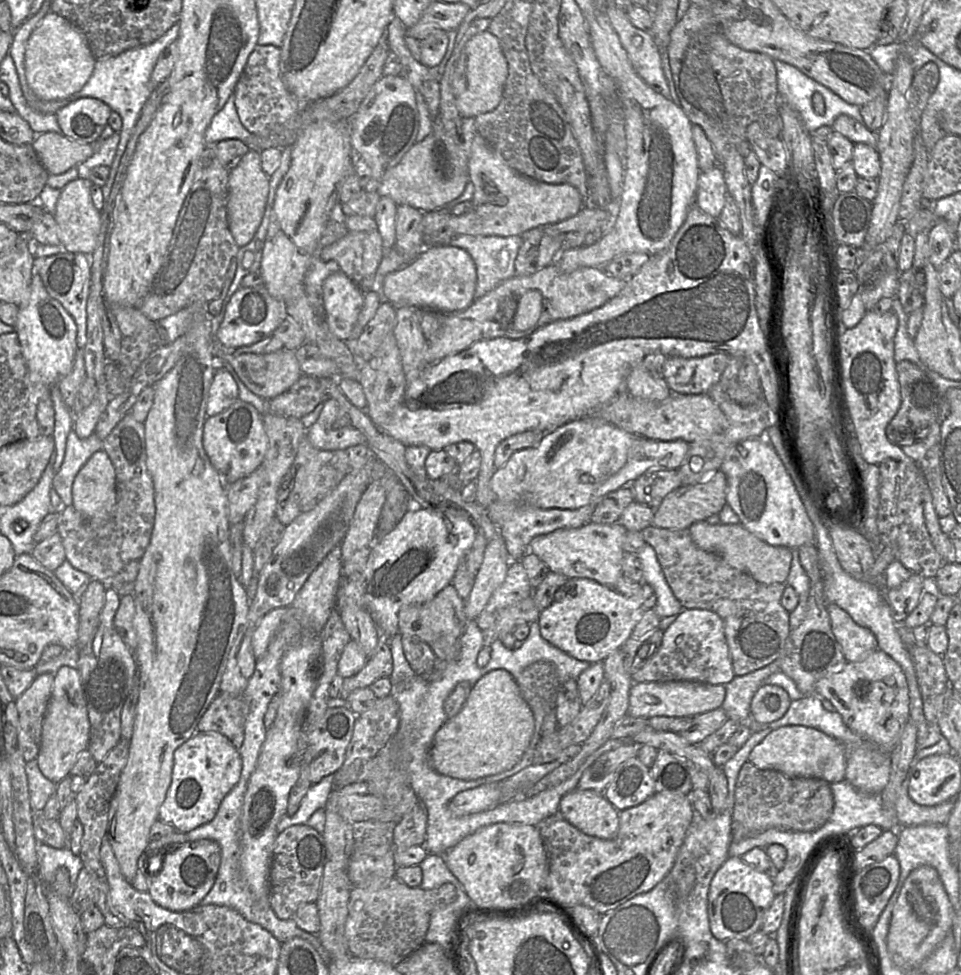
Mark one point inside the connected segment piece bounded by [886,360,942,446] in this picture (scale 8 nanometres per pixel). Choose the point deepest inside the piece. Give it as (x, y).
(920, 399)

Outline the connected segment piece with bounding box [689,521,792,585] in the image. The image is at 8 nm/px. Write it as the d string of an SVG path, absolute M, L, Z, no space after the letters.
M707 521L694 523L690 535L700 549L720 555L731 567L752 576L757 582L770 585L784 583L790 571L792 550L785 546L773 546L739 524L708 524Z

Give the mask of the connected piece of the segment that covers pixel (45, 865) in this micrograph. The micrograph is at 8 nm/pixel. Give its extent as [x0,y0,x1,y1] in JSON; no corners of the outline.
[36,842,84,886]

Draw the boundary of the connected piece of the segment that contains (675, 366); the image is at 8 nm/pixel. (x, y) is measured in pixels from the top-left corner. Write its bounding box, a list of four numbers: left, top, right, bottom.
[661,354,730,394]

